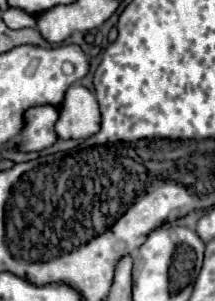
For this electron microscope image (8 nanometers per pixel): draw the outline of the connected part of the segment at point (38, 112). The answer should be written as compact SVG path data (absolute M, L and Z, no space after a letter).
M45 104L45 106L31 106L23 114L23 130L21 130L21 142L17 150L21 152L39 152L57 142L55 134L55 122L59 118L59 108Z

